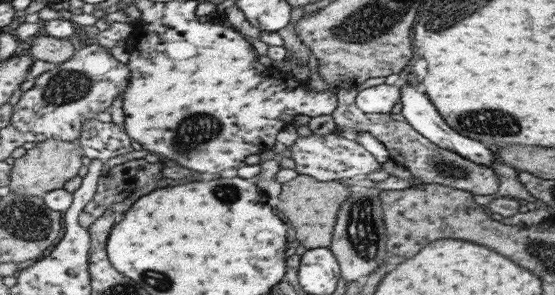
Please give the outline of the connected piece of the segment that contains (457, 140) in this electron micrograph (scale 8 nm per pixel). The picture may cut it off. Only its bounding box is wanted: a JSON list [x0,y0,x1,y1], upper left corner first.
[398,79,494,168]

